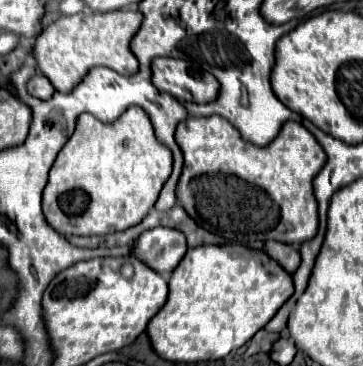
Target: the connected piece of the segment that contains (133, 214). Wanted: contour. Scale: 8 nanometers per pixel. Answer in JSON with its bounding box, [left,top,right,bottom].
[43,105,173,235]

